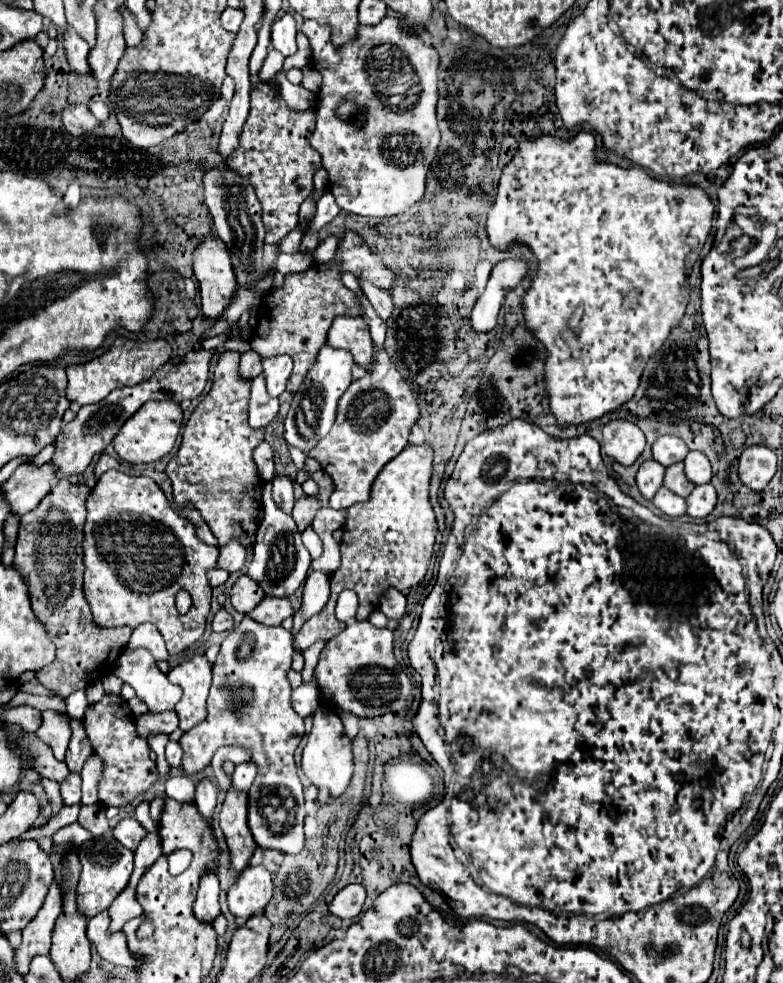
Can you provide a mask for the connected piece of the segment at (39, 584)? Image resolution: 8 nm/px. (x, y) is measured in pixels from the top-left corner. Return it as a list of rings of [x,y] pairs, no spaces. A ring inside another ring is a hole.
[[[58,480],[42,502],[28,514],[20,516],[20,534],[14,564],[30,584],[30,598],[36,616],[44,622],[50,640],[56,646],[56,660],[36,672],[36,678],[58,696],[66,698],[74,690],[112,672],[116,658],[126,648],[130,628],[98,628],[92,622],[88,602],[82,592],[84,578],[84,520],[88,484]]]

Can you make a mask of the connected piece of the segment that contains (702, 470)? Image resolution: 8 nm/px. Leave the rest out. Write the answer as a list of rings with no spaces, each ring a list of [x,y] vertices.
[[[688,452],[688,456],[684,458],[684,472],[688,476],[688,480],[692,480],[694,484],[704,484],[710,482],[712,478],[712,468],[710,468],[710,460],[702,454],[702,452]]]

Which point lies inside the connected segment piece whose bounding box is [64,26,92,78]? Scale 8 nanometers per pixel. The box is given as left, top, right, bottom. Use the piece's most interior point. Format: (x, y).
(77, 50)

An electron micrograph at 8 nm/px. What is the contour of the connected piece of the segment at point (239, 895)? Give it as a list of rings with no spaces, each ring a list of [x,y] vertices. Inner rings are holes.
[[[248,866],[228,890],[228,906],[238,924],[264,912],[272,898],[272,876],[264,866]]]

